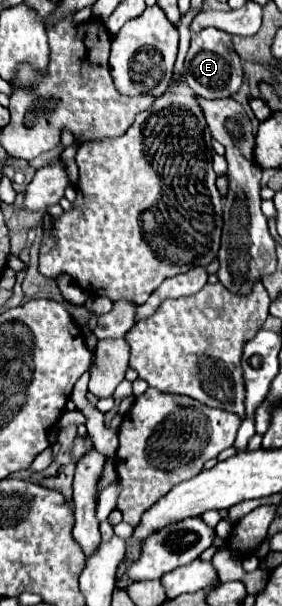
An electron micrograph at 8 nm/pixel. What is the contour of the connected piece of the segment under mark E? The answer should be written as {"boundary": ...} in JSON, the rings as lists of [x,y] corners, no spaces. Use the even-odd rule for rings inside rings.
{"boundary":[[[205,28],[199,34],[191,36],[191,46],[185,58],[185,78],[191,90],[199,98],[229,98],[233,96],[243,80],[241,60],[233,48],[233,40],[227,32],[217,28]]]}

